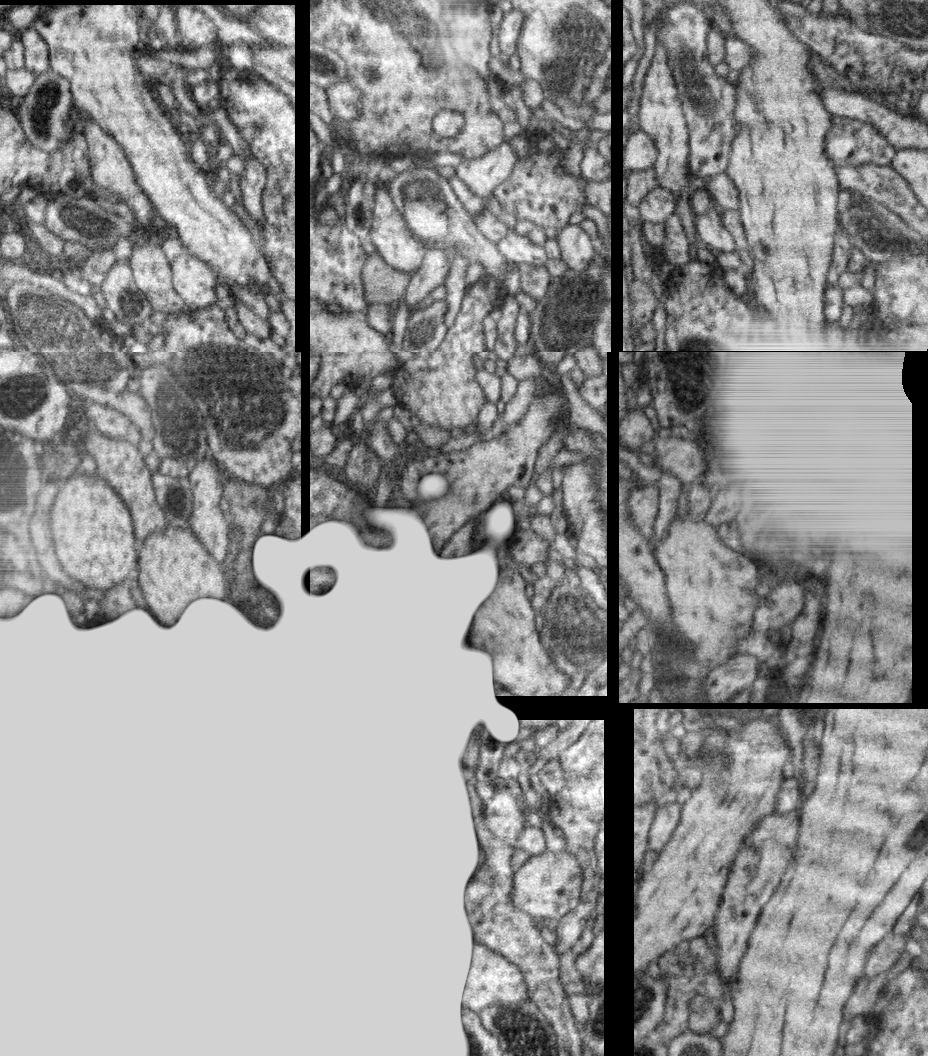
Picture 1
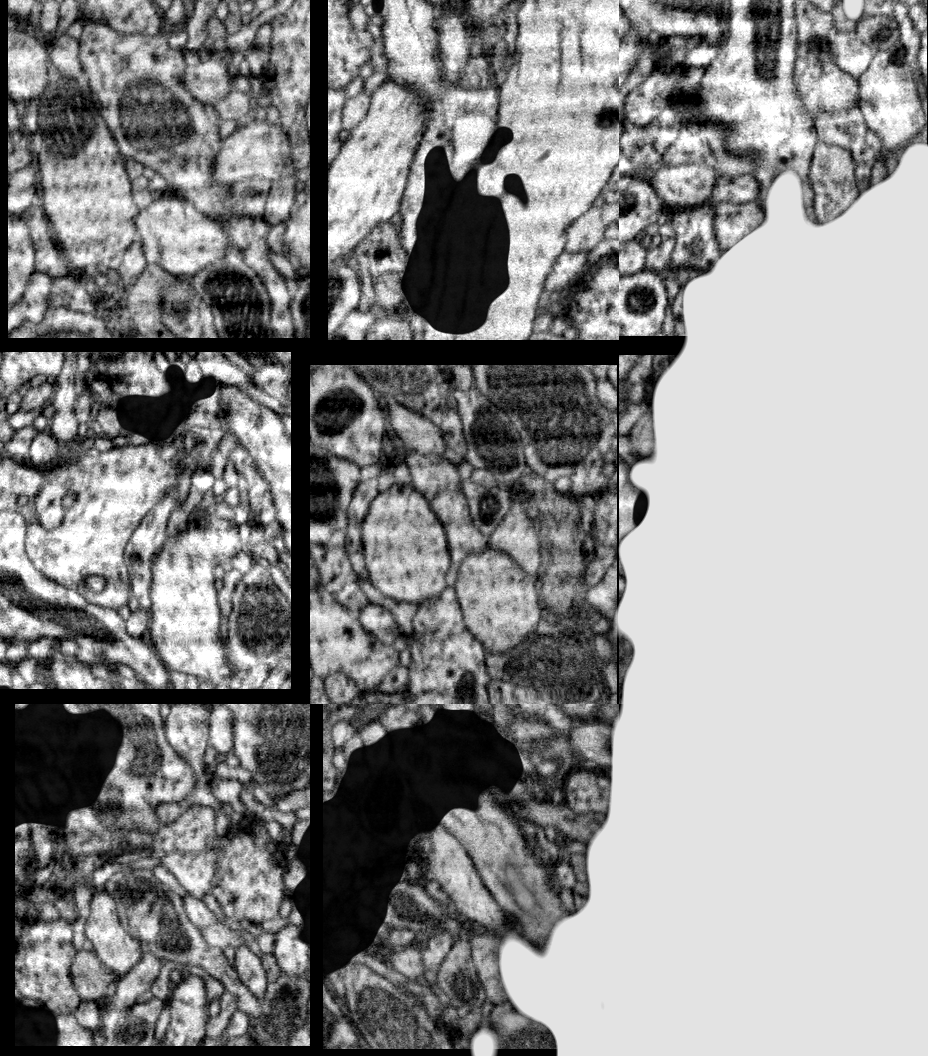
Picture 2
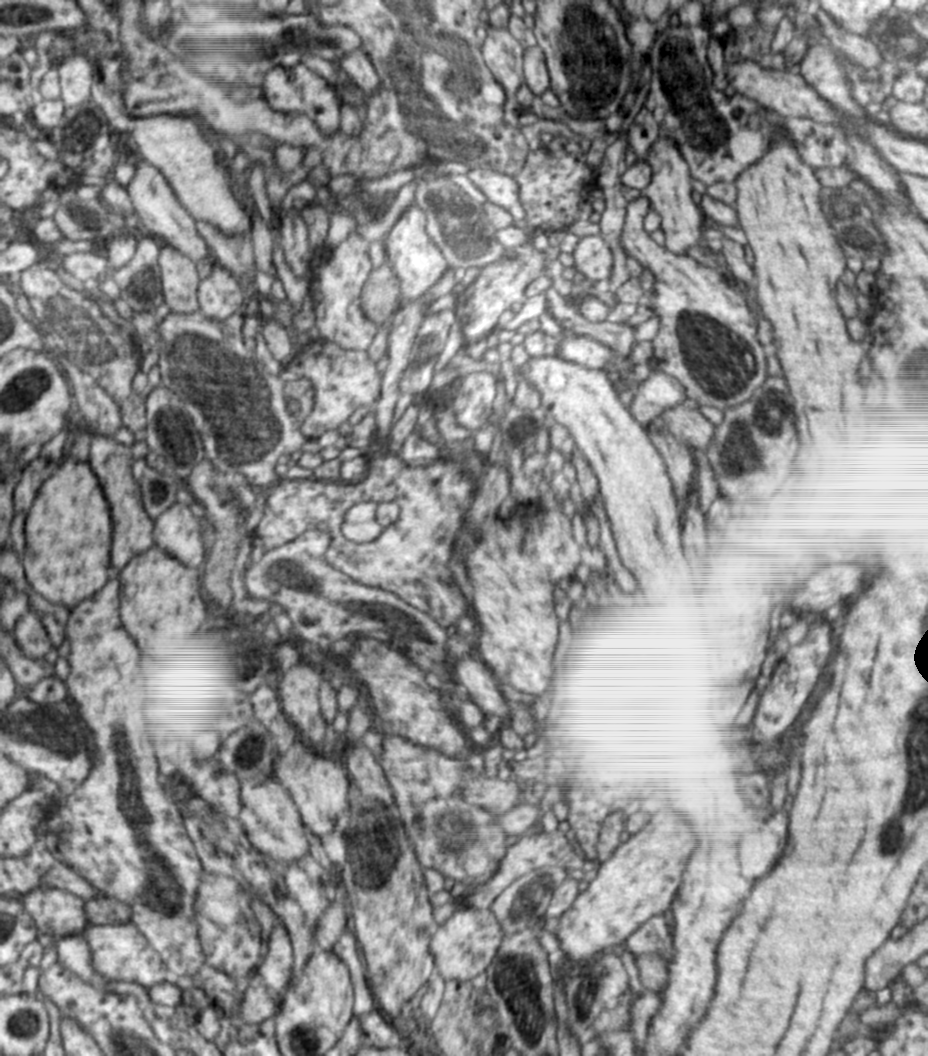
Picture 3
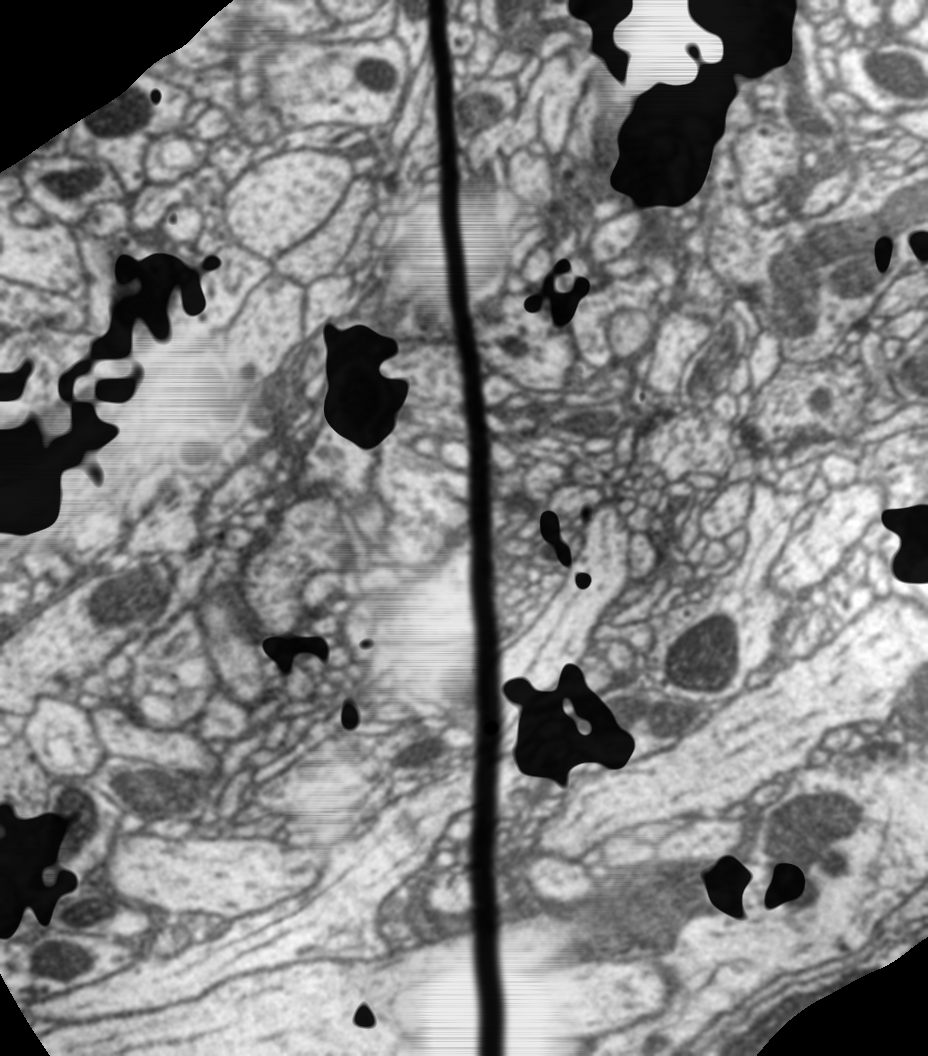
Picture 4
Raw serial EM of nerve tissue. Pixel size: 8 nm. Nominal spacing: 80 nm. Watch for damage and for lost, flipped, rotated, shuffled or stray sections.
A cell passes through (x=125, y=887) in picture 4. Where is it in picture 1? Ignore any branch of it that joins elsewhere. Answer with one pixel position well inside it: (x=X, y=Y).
(x=677, y=901)

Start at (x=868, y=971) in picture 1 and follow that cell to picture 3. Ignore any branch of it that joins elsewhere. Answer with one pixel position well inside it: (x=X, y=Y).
(x=882, y=970)

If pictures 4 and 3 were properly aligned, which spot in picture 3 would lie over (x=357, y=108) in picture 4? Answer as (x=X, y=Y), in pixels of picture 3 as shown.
(x=37, y=423)

